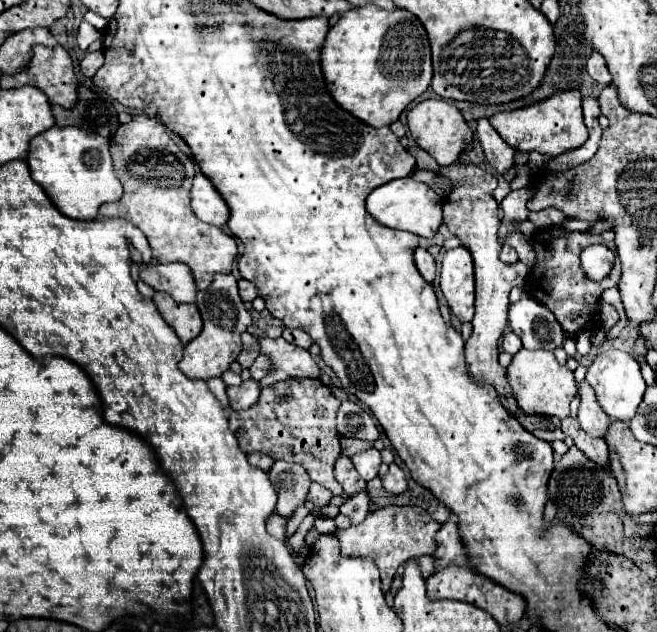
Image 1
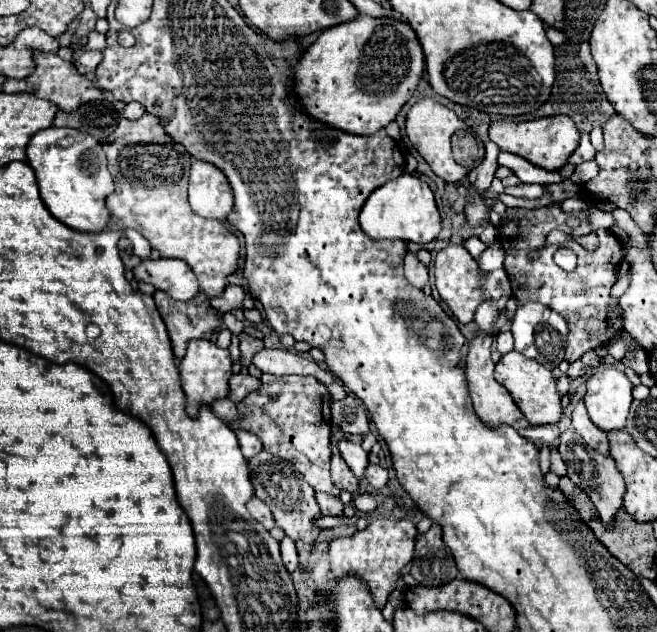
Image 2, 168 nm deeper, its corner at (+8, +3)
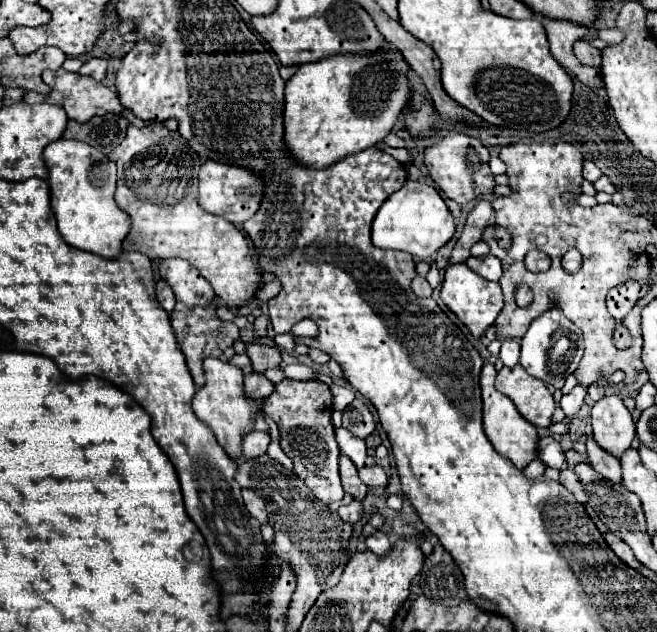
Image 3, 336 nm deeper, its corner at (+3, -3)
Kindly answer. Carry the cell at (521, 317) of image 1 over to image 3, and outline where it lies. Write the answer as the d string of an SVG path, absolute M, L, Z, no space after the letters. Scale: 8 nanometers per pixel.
M549 309L537 319L533 319L525 337L521 339L521 361L519 363L525 367L529 375L557 389L561 389L567 375L571 375L577 369L581 357L583 357L583 335L575 327L575 323L569 321L559 309Z

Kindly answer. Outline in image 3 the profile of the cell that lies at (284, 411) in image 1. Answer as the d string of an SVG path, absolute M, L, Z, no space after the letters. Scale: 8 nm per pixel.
M284 378L275 385L273 393L263 399L261 411L271 417L281 433L281 449L293 461L293 471L313 495L331 505L343 499L343 487L339 481L339 447L335 441L335 427L331 423L331 391L325 383L294 381Z

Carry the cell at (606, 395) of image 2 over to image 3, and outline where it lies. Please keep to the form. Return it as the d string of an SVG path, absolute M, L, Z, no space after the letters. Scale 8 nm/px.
M603 395L591 407L593 437L615 457L621 457L631 447L635 437L635 423L629 409L619 395Z

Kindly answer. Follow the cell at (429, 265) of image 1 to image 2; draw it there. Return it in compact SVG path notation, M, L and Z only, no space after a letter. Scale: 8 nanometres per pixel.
M408 253L404 259L404 273L410 285L422 289L428 283L428 269L418 261L414 253Z

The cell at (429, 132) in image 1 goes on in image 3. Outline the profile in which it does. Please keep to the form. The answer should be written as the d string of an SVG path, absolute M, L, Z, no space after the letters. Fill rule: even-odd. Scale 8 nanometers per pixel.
M453 129L447 131L443 137L437 137L435 143L425 149L425 167L429 169L431 179L443 189L443 193L449 199L457 201L459 205L465 205L465 203L469 203L469 201L473 201L475 197L481 197L481 195L493 195L495 179L493 179L491 169L489 169L489 160L489 151L479 139L469 137L461 131L453 131ZM469 147L475 147L476 152L480 155L479 171L469 171L467 165L465 165L465 153L467 153Z

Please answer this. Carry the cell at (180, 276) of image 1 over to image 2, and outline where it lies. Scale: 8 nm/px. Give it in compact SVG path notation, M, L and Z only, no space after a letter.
M146 259L134 269L134 275L138 281L152 283L172 299L188 301L198 295L198 279L190 265L182 259Z

